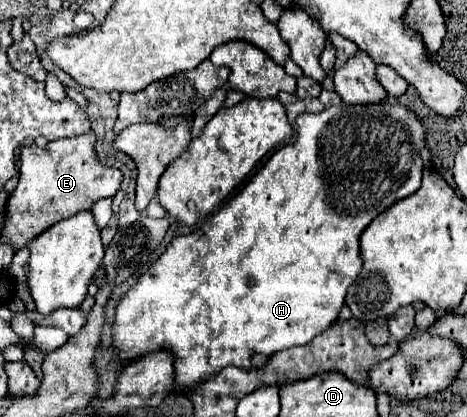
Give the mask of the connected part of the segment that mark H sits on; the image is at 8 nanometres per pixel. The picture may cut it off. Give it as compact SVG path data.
M341 103L337 107L329 107L321 113L301 113L297 119L297 131L293 143L283 145L277 149L267 163L253 175L253 179L229 201L225 203L215 215L211 215L199 229L195 229L189 235L175 237L167 251L149 267L147 273L141 275L135 287L123 295L123 299L117 305L115 325L113 325L113 345L119 349L121 359L131 361L135 357L141 357L145 353L157 351L157 349L169 349L175 355L175 391L185 391L199 381L207 379L209 375L219 373L219 369L227 365L251 369L249 357L251 353L263 353L271 357L273 353L289 347L307 345L313 337L323 333L337 317L345 303L345 295L349 285L355 281L359 271L363 269L361 253L359 253L359 237L367 229L367 225L385 209L389 209L399 199L415 193L421 187L421 173L423 173L423 161L419 157L419 151L425 147L425 125L417 117L417 113L401 103L373 103L373 105L347 105Z

